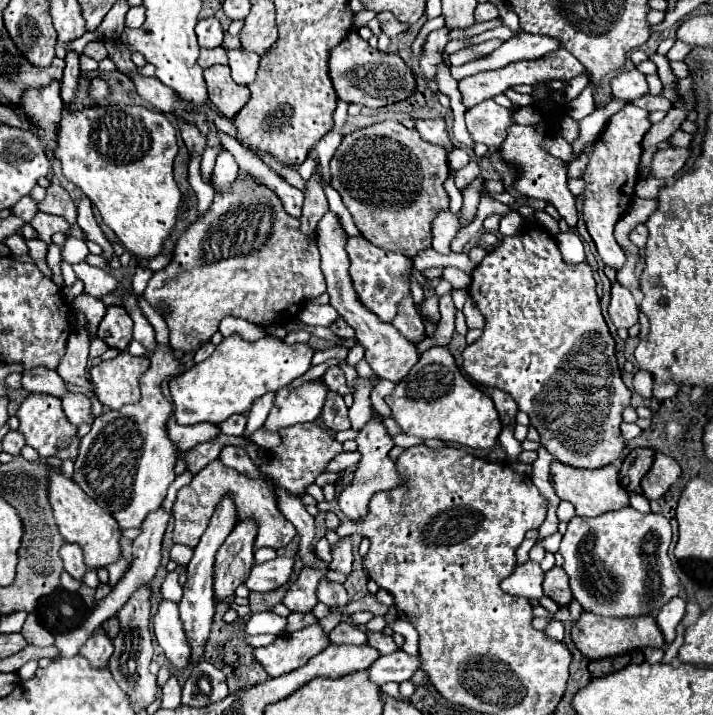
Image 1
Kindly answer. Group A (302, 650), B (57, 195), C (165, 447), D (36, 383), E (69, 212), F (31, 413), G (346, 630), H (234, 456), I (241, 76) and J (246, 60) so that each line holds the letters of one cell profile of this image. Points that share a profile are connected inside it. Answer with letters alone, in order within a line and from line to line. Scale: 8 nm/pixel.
A
B E
C
D
F
G
H
I J

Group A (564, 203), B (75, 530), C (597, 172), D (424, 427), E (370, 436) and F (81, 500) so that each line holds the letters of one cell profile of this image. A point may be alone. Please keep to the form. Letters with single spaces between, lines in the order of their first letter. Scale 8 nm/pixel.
A
B F
C
D
E

